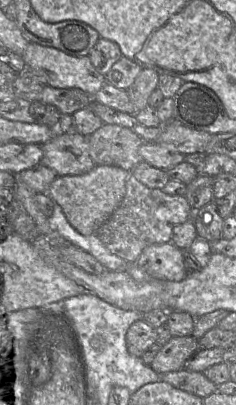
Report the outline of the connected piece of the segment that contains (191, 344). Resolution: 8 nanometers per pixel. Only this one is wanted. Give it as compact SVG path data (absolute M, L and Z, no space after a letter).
M192 335L173 337L161 347L151 363L151 368L159 375L178 371L199 349L198 339Z

